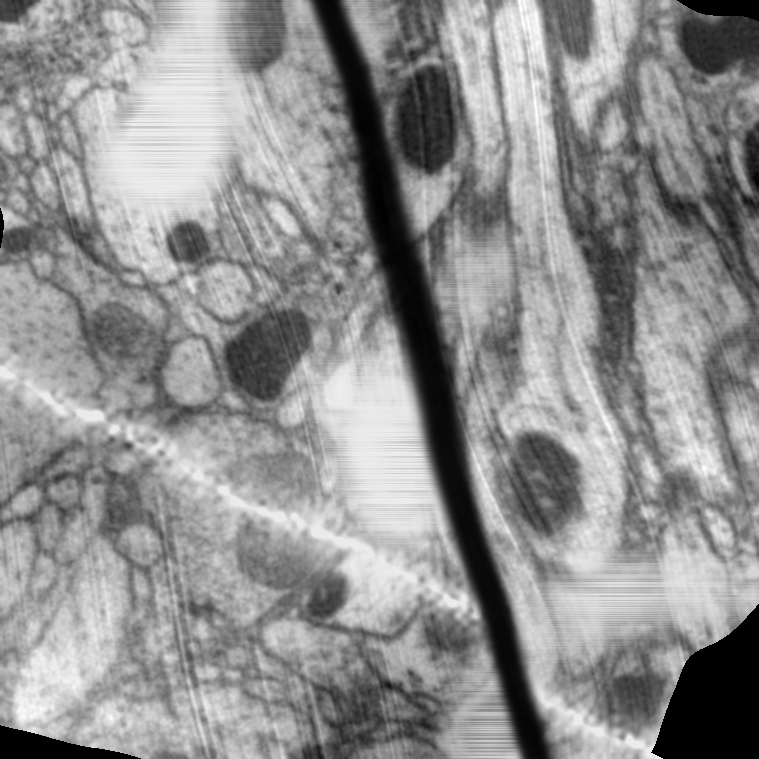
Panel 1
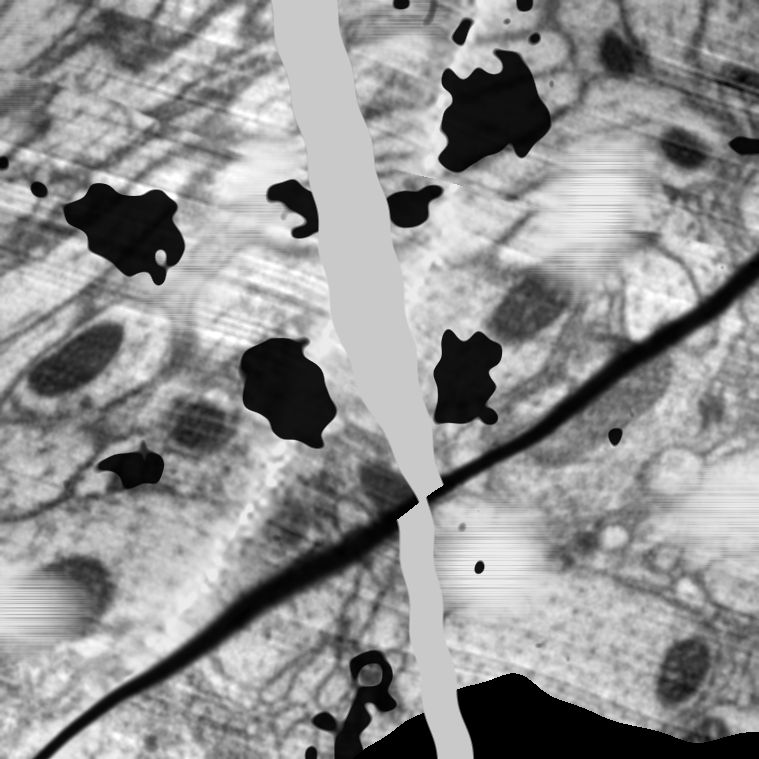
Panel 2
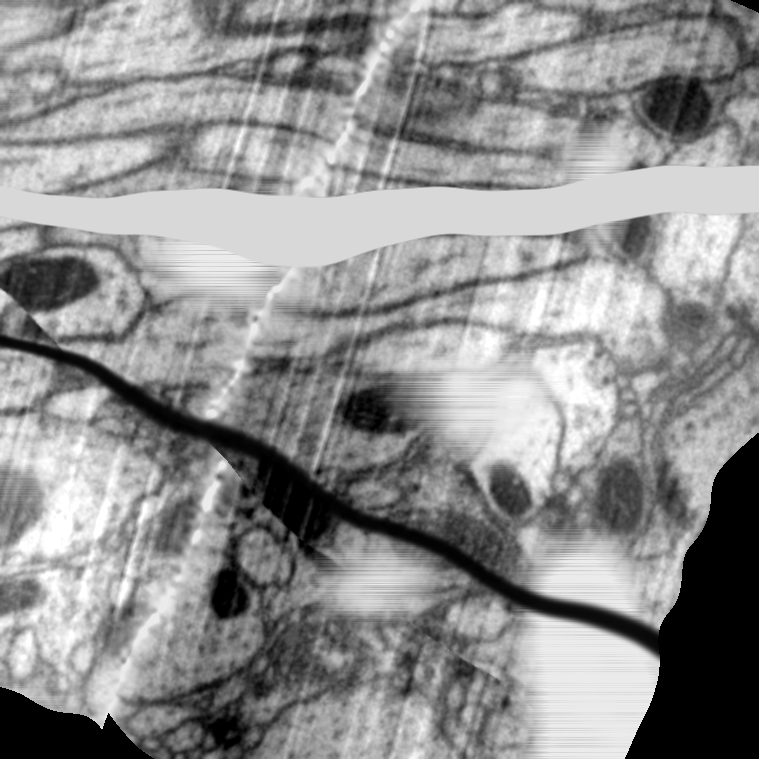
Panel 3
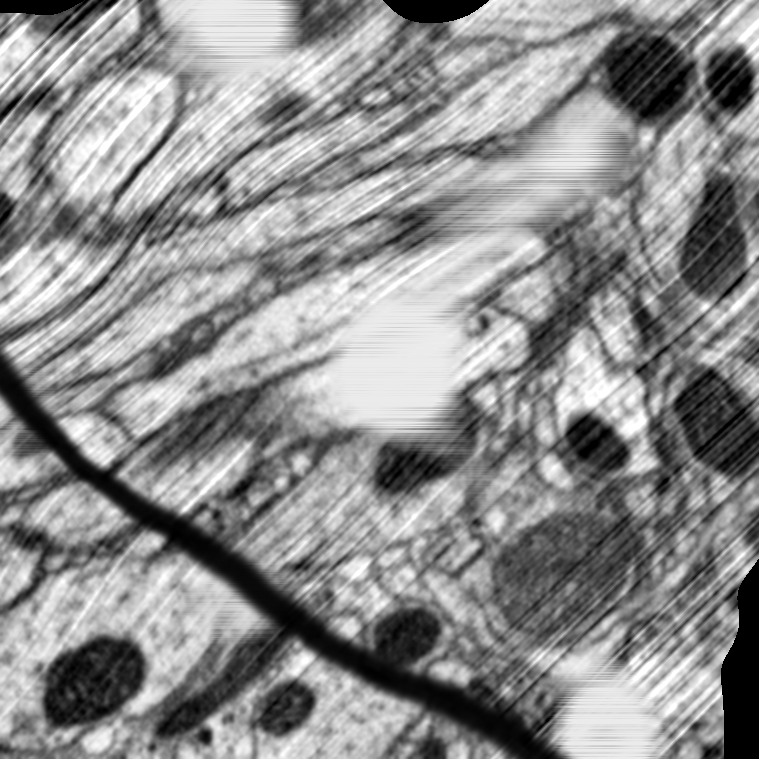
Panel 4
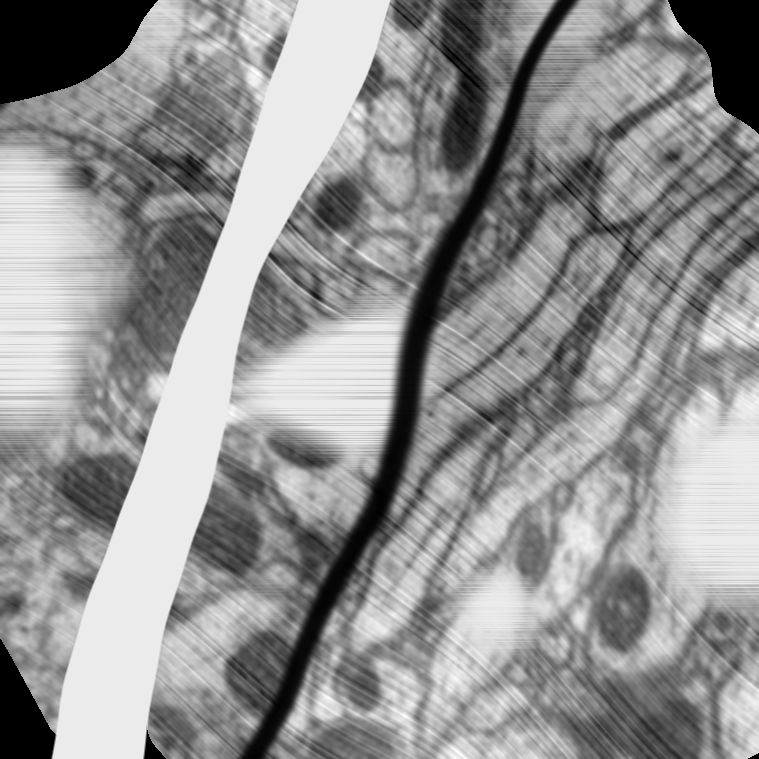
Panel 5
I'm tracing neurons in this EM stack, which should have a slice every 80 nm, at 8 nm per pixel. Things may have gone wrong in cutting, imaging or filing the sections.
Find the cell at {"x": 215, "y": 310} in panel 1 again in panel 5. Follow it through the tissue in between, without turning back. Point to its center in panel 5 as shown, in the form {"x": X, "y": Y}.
{"x": 391, "y": 113}

